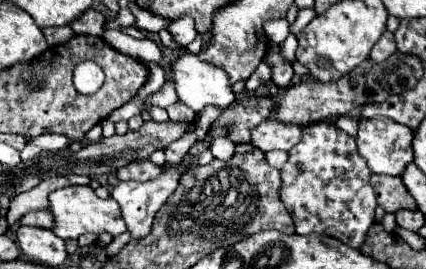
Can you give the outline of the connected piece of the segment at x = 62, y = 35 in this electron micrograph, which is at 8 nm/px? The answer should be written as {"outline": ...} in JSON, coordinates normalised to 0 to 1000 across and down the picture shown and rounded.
{"outline":[[[120,97],[120,104],[101,104],[101,126],[115,171],[134,171],[134,164],[162,156],[176,119],[167,112],[167,97]]]}

